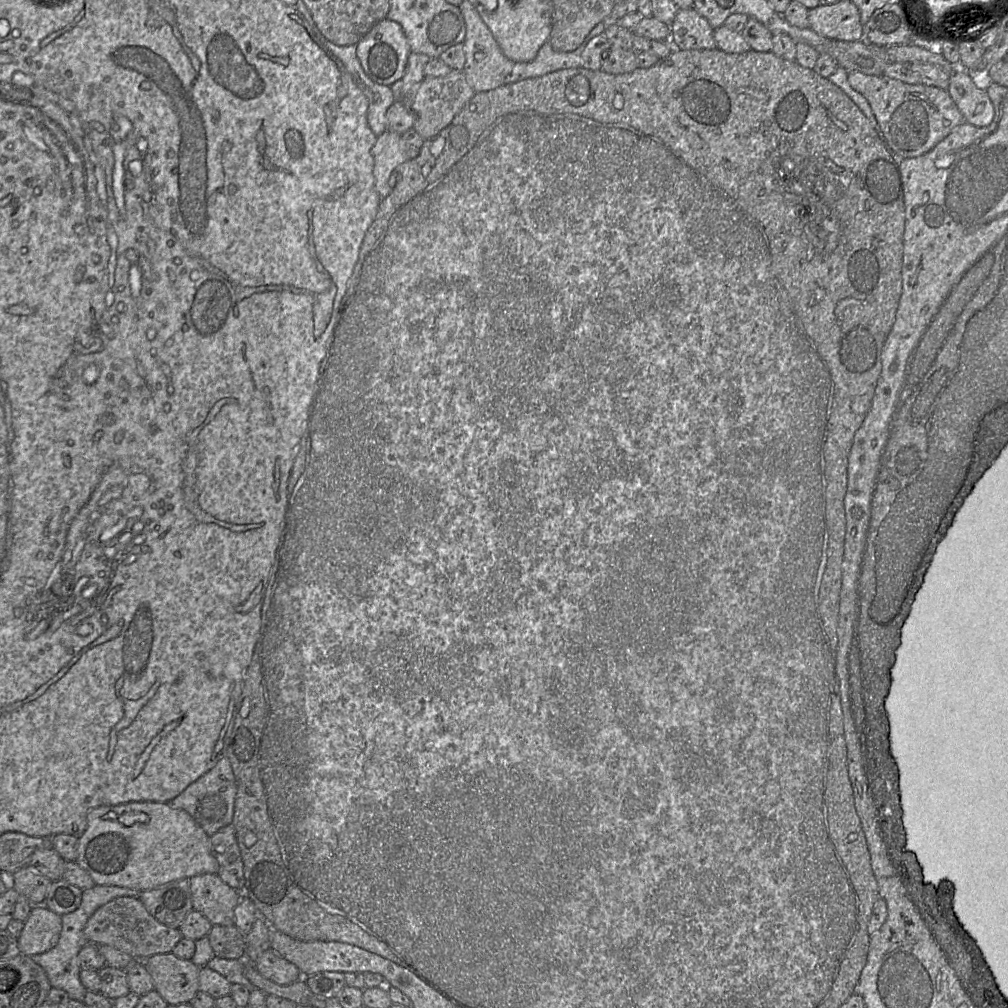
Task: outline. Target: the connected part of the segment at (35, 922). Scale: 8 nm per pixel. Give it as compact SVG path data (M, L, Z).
M44 904L34 905L18 937L20 953L35 955L52 949L62 929L61 915Z

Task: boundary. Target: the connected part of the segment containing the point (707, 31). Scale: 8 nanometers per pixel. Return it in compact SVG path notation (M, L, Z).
M693 7L678 10L670 24L668 43L673 44L675 50L717 48L714 29Z

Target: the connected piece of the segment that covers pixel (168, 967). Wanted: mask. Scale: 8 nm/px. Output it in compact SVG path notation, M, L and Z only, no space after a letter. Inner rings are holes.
M173 953L155 954L145 959L144 964L150 973L154 989L168 1005L190 1003L199 991L199 969L191 960L176 957Z

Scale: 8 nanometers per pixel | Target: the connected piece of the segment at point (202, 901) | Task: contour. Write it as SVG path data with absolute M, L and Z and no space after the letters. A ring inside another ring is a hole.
M217 873L192 876L189 884L194 910L205 916L212 925L234 925L234 909L241 898L240 891L223 882Z

